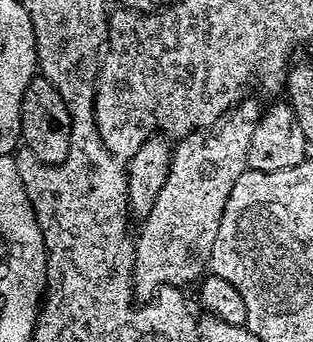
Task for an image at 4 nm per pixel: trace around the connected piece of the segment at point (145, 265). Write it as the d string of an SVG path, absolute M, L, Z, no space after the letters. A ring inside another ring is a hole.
M245 98L231 112L230 117L225 118L215 129L207 133L187 135L175 144L169 176L166 177L166 183L154 202L153 209L142 219L144 228L141 229L140 235L138 231L138 240L134 245L136 264L132 267L132 285L137 300L151 300L152 296L164 287L183 288L184 283L195 284L211 264L214 241L218 237L230 189L234 189L234 181L238 181L238 177L242 177L242 173L249 170L248 150L251 147L252 135L261 119L261 105L259 107L254 100L247 99Z

